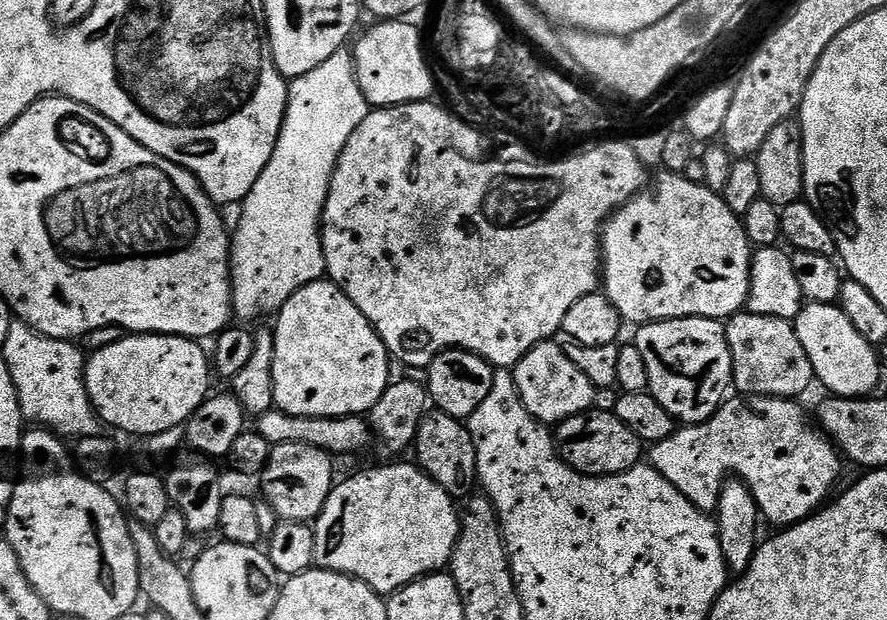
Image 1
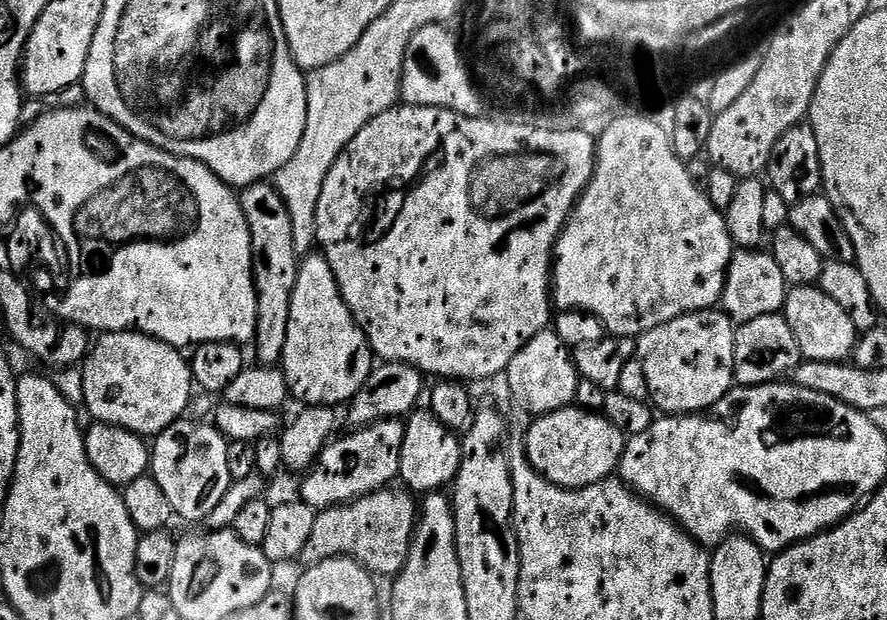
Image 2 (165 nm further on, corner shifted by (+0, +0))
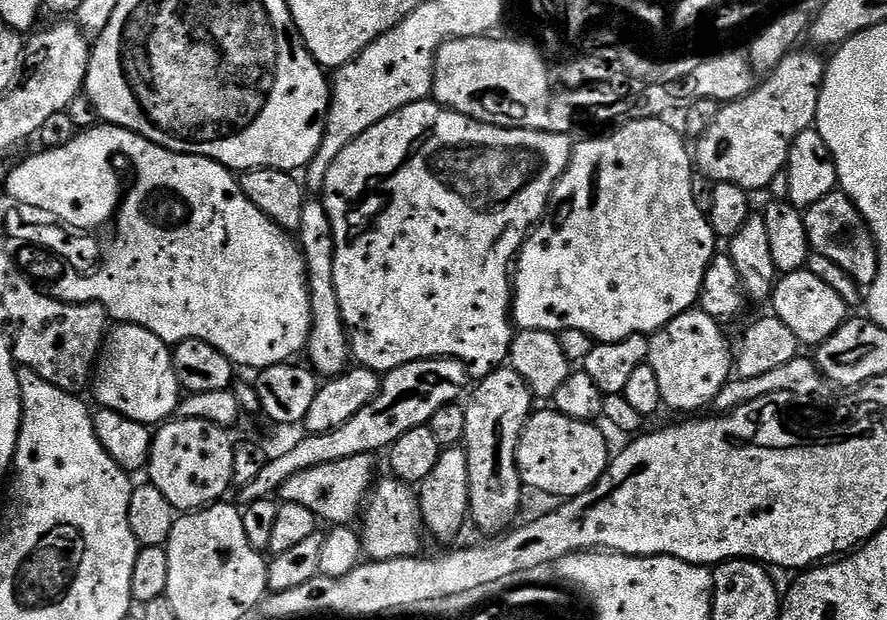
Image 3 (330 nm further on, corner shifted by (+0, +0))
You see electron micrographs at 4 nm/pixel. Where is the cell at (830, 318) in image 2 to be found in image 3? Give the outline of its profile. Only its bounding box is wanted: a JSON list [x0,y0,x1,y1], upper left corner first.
[770,270,850,346]

